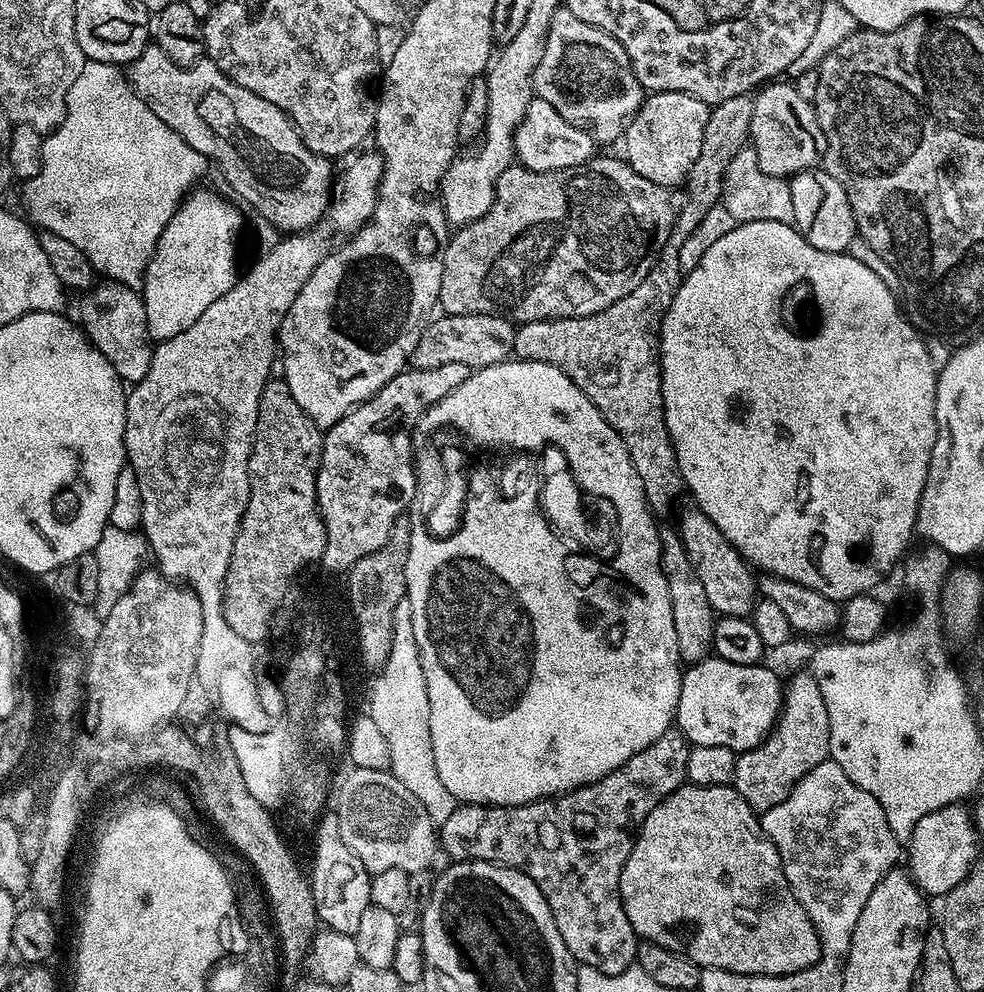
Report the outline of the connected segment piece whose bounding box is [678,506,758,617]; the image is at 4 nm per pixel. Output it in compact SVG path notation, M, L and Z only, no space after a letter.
M690 506L681 514L678 531L680 541L684 544L686 554L694 566L694 574L698 574L698 582L702 582L706 589L706 598L713 613L720 616L751 617L758 603L758 580L755 575L752 577L753 569L739 550L697 506Z

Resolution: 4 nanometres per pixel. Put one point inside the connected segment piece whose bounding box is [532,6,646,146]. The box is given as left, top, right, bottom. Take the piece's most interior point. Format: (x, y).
(585, 74)

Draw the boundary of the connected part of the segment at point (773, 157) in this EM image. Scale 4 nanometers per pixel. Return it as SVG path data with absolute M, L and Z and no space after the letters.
M769 82L755 93L752 102L750 146L758 154L758 166L762 166L766 174L791 178L821 163L824 154L824 135L822 126L818 126L813 101L809 97L807 100L794 85L780 83L784 82Z

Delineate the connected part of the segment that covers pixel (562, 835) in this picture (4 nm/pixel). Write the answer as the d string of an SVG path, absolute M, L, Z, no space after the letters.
M669 730L666 734L662 734L662 738L658 738L650 746L646 746L646 750L642 750L638 754L634 754L634 758L630 758L622 766L618 766L618 770L614 770L610 774L606 774L601 780L596 780L592 784L585 784L583 788L573 788L567 794L557 794L549 796L542 800L532 800L528 804L478 804L475 802L461 803L454 810L454 814L450 814L450 818L446 818L446 822L439 825L438 828L438 844L444 852L456 862L465 860L484 860L488 864L502 864L505 868L513 868L522 874L526 874L536 885L538 890L542 890L542 894L546 898L546 902L550 906L550 910L554 914L554 922L558 926L558 934L562 934L562 942L566 942L566 950L570 950L570 954L575 958L577 965L585 968L593 968L599 972L605 972L613 976L619 972L625 972L627 968L633 967L636 961L636 949L638 947L638 937L634 926L630 926L630 918L626 916L624 903L620 897L620 879L622 878L622 870L626 866L626 858L632 849L633 839L640 827L640 824L650 814L650 810L654 810L654 806L658 806L658 802L662 802L674 790L678 790L681 784L685 783L688 778L686 770L686 762L688 761L688 749L690 745L688 739L679 732L679 730Z

